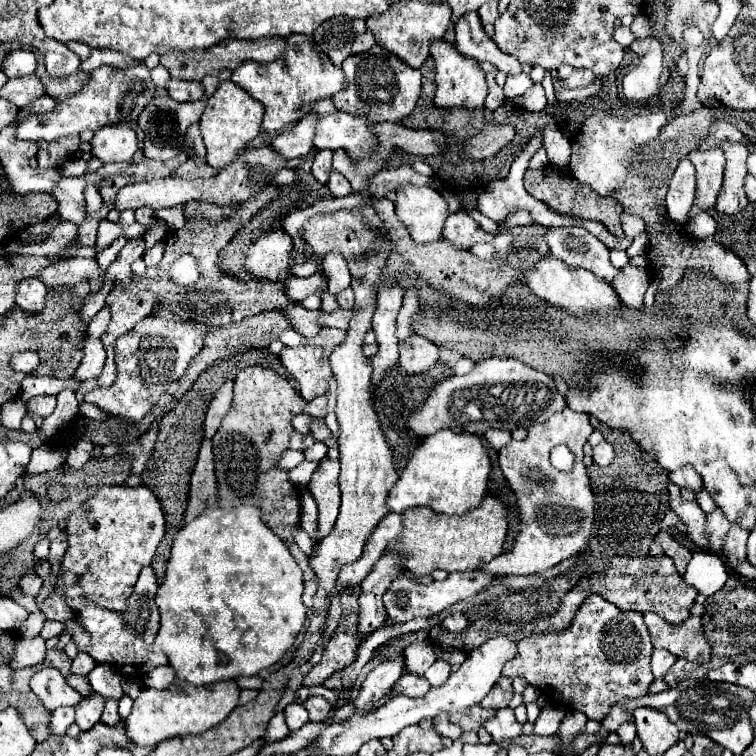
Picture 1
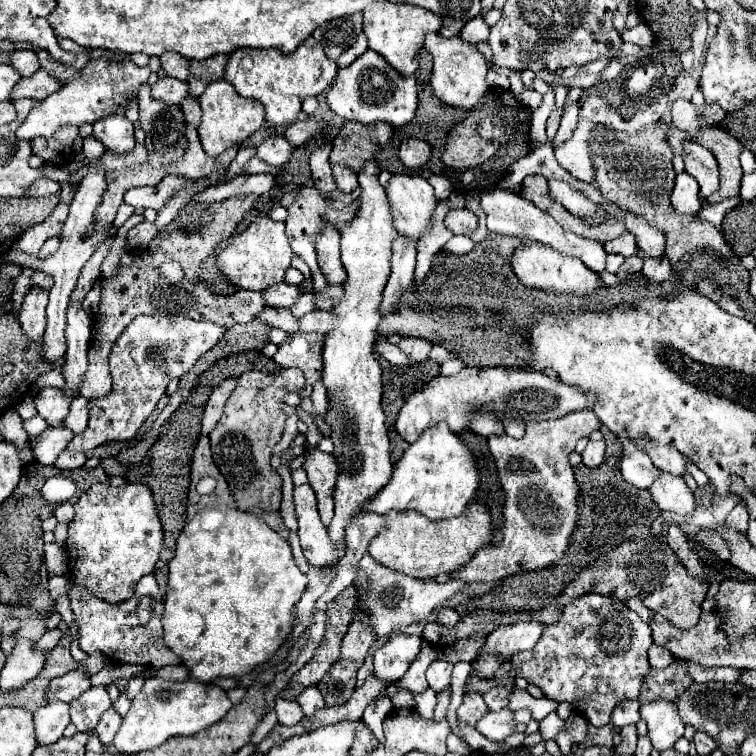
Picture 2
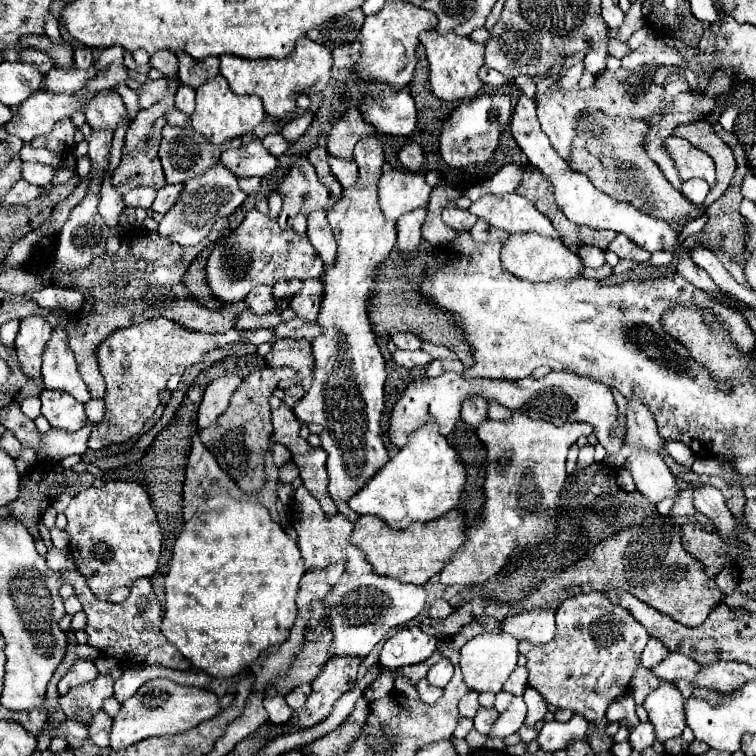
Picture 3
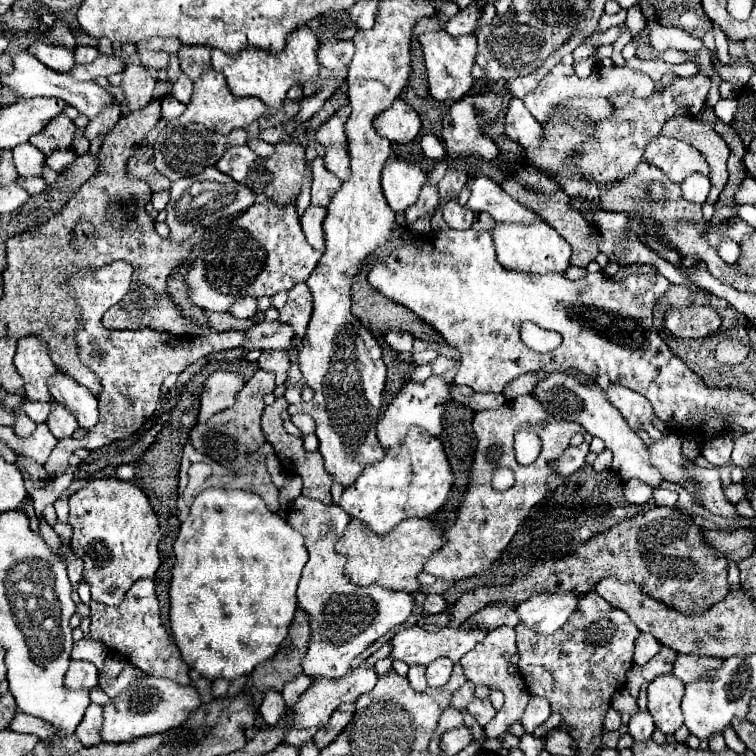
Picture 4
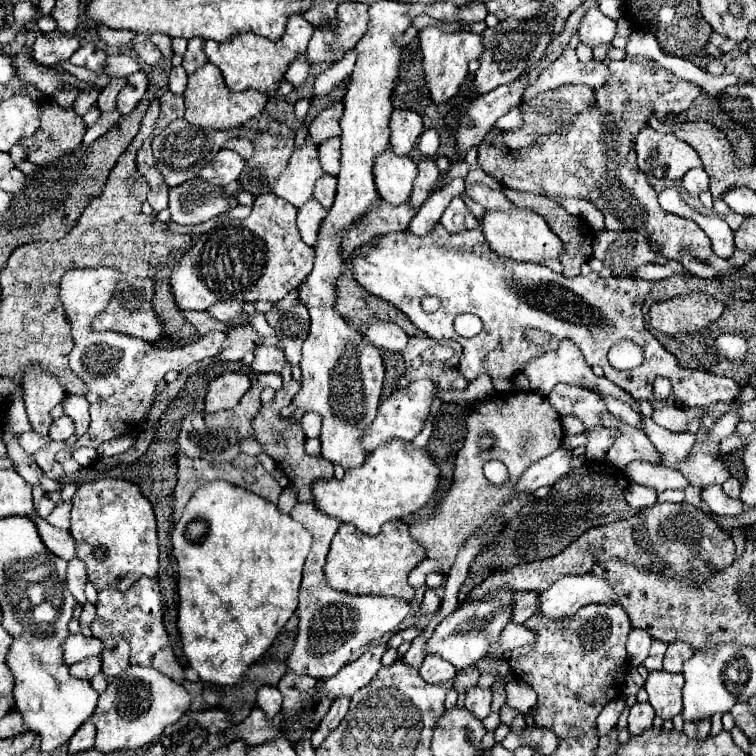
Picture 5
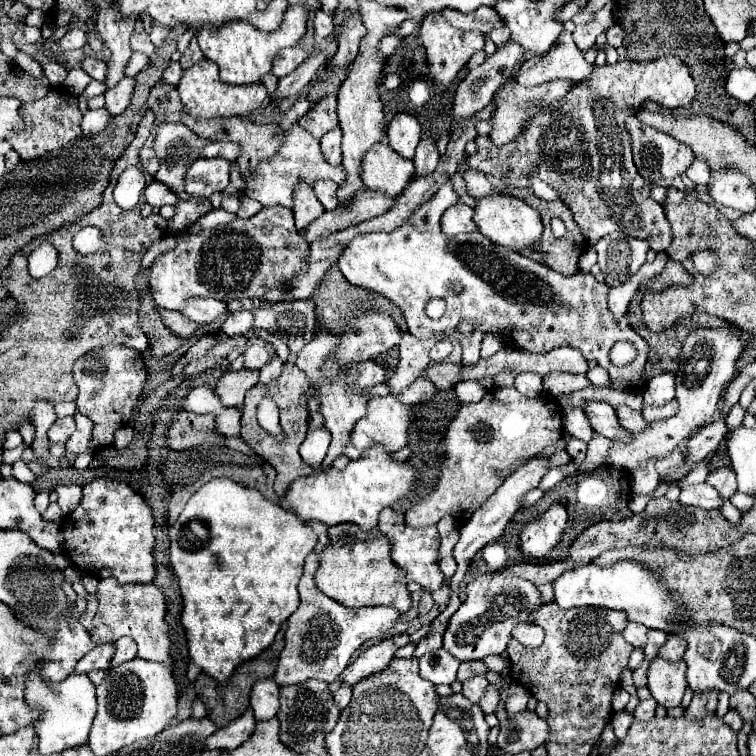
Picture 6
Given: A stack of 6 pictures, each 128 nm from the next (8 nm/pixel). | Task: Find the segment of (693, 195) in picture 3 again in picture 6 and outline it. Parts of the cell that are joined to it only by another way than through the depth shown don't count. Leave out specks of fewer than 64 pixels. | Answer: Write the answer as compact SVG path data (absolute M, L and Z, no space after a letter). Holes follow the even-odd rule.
M694 158L694 162L688 166L686 176L694 182L694 184L708 184L708 176L710 176L710 166L702 160L702 158Z

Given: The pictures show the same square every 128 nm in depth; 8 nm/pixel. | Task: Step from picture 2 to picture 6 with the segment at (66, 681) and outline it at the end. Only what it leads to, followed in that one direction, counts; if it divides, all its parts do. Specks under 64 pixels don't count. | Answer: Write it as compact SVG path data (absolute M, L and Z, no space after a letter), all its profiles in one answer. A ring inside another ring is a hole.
M114 642L98 644L94 650L90 650L90 652L76 664L76 674L88 674L90 670L96 670L96 668L108 670L114 652L116 652Z

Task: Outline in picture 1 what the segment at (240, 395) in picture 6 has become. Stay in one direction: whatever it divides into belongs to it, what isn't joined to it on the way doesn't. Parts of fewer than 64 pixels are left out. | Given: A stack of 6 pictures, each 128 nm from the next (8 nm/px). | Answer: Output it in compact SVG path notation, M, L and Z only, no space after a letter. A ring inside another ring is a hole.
M226 380L222 384L222 388L216 392L214 400L210 402L208 406L208 412L206 412L206 422L204 422L204 432L206 432L206 438L212 438L214 432L218 430L220 426L220 420L224 418L224 414L228 412L230 408L230 402L232 402L232 380Z

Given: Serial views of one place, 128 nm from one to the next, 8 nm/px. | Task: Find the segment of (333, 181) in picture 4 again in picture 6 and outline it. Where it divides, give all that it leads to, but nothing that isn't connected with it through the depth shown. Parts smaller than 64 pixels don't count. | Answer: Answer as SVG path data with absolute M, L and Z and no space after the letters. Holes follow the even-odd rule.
M316 180L314 182L314 194L320 200L320 204L326 210L334 210L338 206L338 196L336 196L336 184L332 184L330 180Z

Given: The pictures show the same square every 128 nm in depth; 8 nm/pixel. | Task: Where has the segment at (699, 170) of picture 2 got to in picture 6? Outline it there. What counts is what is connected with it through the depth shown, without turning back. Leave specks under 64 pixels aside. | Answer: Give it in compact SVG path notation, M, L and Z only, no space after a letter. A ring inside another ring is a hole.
M636 116L626 118L624 126L626 126L626 132L632 138L634 164L638 168L640 176L646 182L650 182L650 184L656 184L662 178L676 178L676 176L680 176L690 166L690 162L694 160L694 154L692 154L692 150L686 144L682 144L682 142L674 140L672 136L662 134L662 132L650 128L650 126L644 126L640 120L636 120Z

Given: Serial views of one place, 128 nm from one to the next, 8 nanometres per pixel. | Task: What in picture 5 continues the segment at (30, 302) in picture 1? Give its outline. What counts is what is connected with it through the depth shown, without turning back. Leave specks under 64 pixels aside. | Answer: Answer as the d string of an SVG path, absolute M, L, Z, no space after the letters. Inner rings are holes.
M40 366L28 368L22 378L22 384L24 384L24 404L30 418L30 426L36 434L46 438L48 428L52 424L50 410L64 400L64 390L60 388L58 380L42 372Z

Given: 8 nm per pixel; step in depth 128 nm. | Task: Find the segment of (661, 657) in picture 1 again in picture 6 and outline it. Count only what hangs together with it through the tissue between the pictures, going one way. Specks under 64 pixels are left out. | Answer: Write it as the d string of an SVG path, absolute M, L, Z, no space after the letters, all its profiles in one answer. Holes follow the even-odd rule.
M628 622L622 634L624 634L624 638L626 638L634 648L638 648L638 646L644 648L644 646L646 646L646 628L644 628L642 624Z

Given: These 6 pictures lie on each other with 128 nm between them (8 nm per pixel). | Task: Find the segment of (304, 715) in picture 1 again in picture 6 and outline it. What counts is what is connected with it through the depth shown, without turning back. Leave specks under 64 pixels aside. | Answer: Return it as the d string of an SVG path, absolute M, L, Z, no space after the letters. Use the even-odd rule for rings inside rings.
M258 680L252 686L250 692L250 706L254 710L256 720L270 720L278 712L278 692L280 688L276 686L274 680Z

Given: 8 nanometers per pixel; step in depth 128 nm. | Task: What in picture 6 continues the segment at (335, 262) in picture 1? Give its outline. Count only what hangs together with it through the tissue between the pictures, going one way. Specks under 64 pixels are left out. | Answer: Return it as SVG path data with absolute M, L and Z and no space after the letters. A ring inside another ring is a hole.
M300 180L294 188L292 210L294 210L294 216L296 216L296 228L298 230L306 228L312 220L316 220L324 212L324 206L316 200L312 186L306 180Z

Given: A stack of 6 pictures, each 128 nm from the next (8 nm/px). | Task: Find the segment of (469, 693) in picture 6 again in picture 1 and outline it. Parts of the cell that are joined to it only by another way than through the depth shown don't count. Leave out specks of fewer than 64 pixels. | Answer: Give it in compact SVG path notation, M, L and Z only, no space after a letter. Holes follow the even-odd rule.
M512 708L496 710L496 714L492 718L488 718L482 726L486 728L486 732L490 732L490 736L496 744L520 736L520 730L522 730L522 724L516 720Z

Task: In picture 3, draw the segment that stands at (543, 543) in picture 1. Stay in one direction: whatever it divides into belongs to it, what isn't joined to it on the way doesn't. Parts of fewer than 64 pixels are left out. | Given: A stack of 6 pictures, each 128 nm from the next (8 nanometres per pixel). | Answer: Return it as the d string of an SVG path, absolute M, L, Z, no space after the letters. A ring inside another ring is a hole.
M512 412L510 420L484 420L484 424L478 426L478 438L484 442L486 452L488 452L488 462L486 462L486 478L484 478L484 504L482 510L472 526L466 528L464 532L464 546L452 556L450 562L444 564L440 572L440 582L442 584L478 584L494 576L504 562L508 560L510 552L516 546L528 546L546 540L548 536L554 534L556 524L556 508L560 502L560 492L566 480L566 456L568 448L580 438L580 436L590 436L592 426L588 424L562 424L556 426L552 422L536 420L530 418L528 414Z

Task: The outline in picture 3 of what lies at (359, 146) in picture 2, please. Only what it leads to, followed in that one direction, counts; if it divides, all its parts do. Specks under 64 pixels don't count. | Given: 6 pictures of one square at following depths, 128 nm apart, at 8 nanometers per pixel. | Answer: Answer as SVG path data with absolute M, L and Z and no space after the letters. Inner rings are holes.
M348 108L342 118L332 126L332 130L328 132L328 152L332 156L340 156L340 158L348 158L352 160L352 148L354 144L364 138L364 136L370 136L370 134L376 134L376 130L366 124L358 112L358 108Z

